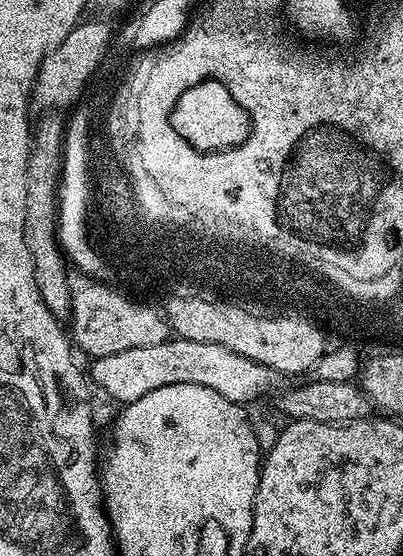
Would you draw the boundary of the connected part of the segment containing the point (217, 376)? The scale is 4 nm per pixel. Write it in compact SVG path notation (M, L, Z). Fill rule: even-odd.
M179 336L163 343L155 343L155 347L131 347L131 351L115 351L115 355L103 355L92 364L87 369L92 384L96 388L98 385L107 396L114 397L120 403L143 399L143 395L175 383L195 383L211 387L211 391L219 391L223 399L250 403L256 397L263 396L275 380L273 370L219 343L195 343Z

